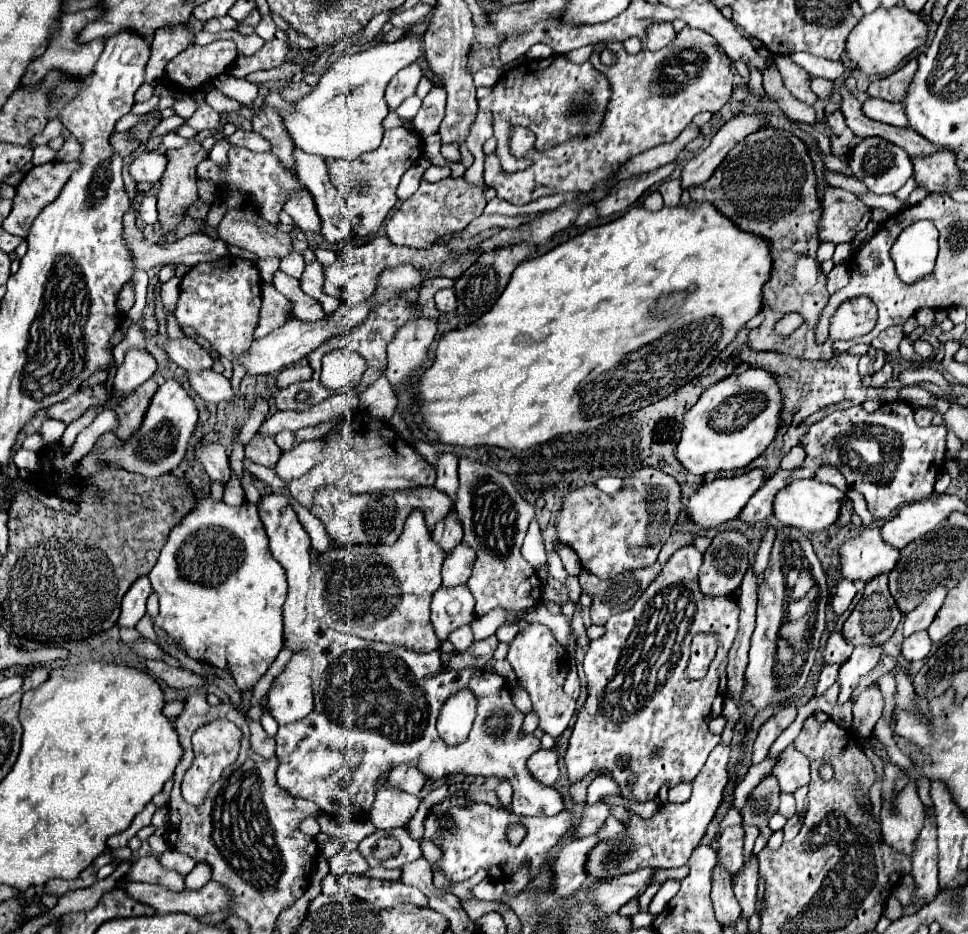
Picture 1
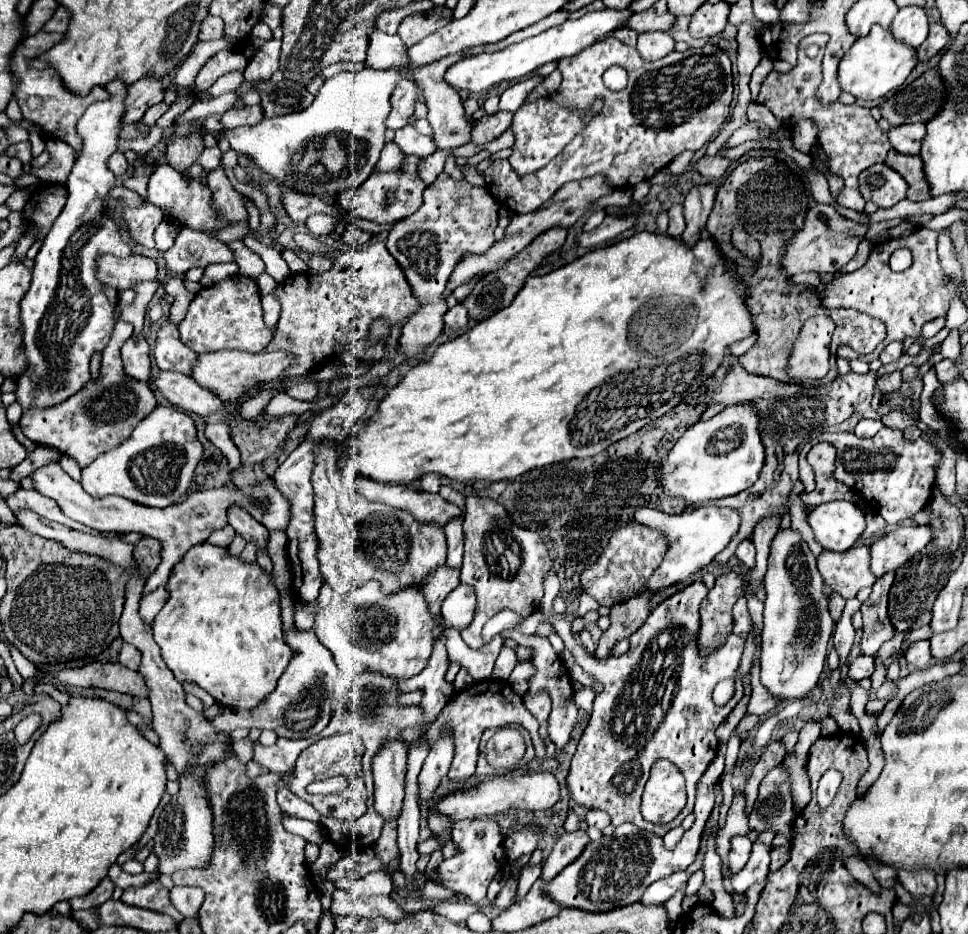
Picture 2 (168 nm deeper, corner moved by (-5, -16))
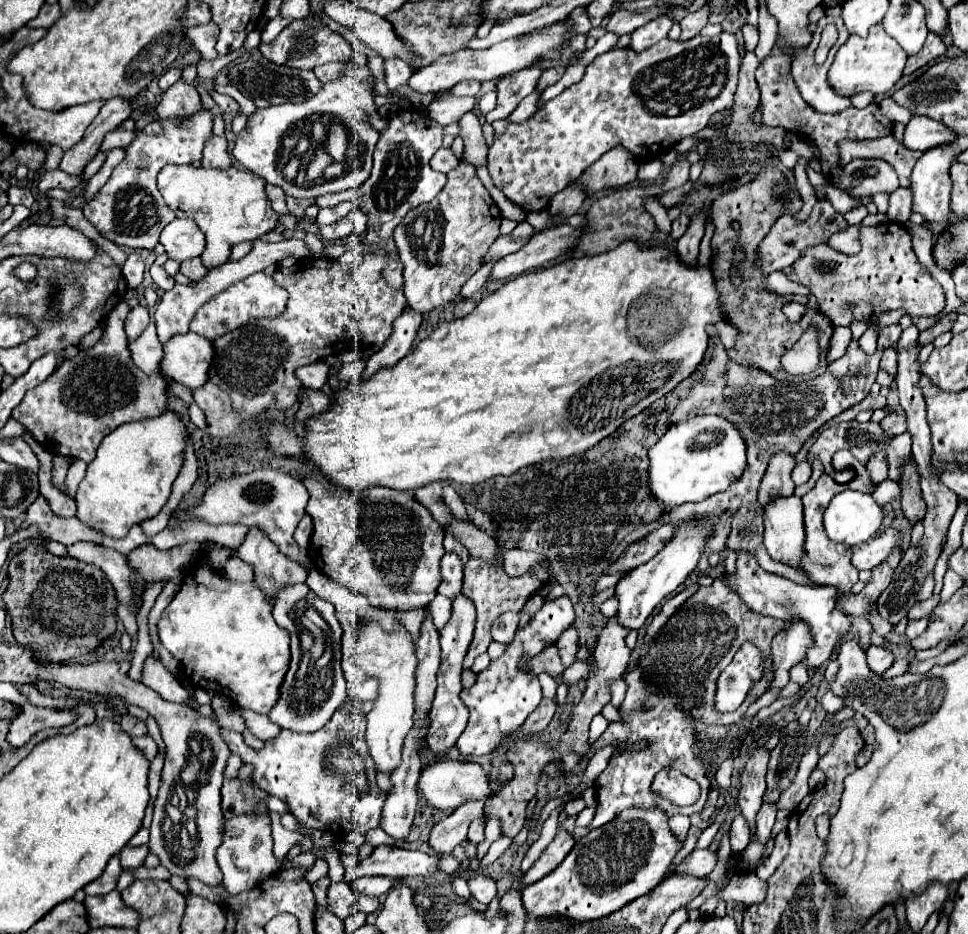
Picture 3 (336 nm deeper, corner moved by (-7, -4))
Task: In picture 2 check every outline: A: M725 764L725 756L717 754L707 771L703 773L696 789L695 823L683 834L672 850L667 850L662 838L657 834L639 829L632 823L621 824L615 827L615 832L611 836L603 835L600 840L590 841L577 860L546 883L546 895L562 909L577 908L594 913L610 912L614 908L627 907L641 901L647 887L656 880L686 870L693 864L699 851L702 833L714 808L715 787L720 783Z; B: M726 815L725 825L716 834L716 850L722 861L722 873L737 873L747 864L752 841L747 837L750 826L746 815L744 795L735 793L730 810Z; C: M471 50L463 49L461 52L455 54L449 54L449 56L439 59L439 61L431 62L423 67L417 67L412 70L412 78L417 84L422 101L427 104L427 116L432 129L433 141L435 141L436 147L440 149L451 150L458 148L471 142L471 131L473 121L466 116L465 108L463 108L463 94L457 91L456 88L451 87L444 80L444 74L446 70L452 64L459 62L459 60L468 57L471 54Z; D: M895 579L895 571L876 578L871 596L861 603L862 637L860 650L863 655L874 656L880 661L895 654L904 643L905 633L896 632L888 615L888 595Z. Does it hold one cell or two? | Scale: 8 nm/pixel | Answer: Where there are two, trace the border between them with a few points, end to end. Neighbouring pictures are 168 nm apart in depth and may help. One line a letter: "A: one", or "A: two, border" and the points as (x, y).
A: one
B: two, border (746, 836), (735, 834), (730, 839), (730, 848), (727, 854), (727, 868), (729, 872)
C: one
D: two, border (896, 632), (876, 651), (876, 657)

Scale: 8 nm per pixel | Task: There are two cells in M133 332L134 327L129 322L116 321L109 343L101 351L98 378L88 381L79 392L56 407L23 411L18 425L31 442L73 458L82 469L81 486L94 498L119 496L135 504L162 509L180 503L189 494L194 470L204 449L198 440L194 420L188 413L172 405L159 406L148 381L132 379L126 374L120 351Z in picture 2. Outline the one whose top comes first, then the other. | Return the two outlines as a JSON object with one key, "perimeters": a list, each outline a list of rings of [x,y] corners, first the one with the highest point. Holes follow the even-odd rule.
{"perimeters":[[[[116,321],[109,343],[101,351],[98,378],[88,381],[79,392],[56,404],[56,407],[23,411],[18,424],[23,434],[39,446],[53,448],[59,454],[73,458],[81,469],[92,464],[99,454],[111,451],[111,448],[127,440],[137,424],[158,406],[148,381],[132,379],[124,370],[120,351],[133,332],[134,327],[129,322]]],[[[172,405],[157,406],[149,416],[143,418],[133,432],[111,451],[99,454],[92,464],[82,469],[80,484],[94,498],[119,496],[150,508],[167,508],[189,494],[195,467],[203,456],[203,445],[198,440],[198,432],[194,420],[188,413]]]]}

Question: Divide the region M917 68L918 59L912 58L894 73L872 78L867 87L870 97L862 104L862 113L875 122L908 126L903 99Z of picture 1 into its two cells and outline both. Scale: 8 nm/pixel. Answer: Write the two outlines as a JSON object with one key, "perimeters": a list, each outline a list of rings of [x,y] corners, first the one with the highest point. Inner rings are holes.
{"perimeters":[[[[912,58],[899,70],[886,77],[874,77],[869,81],[867,92],[870,97],[888,102],[903,103],[906,91],[912,82],[914,73],[918,68],[918,59]]],[[[869,97],[862,104],[862,113],[875,122],[891,124],[894,127],[908,126],[905,106],[900,102],[888,102],[888,100]]]]}

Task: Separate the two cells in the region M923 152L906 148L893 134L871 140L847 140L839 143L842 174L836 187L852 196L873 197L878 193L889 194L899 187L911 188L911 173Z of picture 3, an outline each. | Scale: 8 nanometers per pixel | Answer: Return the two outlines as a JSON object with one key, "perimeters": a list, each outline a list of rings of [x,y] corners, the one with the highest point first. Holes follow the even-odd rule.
{"perimeters":[[[[893,134],[871,140],[847,140],[839,143],[841,167],[855,158],[880,159],[897,171],[900,187],[911,188],[911,173],[923,152],[906,148]]],[[[855,158],[843,167],[835,185],[852,196],[871,198],[882,192],[891,195],[900,187],[900,180],[885,160]]]]}

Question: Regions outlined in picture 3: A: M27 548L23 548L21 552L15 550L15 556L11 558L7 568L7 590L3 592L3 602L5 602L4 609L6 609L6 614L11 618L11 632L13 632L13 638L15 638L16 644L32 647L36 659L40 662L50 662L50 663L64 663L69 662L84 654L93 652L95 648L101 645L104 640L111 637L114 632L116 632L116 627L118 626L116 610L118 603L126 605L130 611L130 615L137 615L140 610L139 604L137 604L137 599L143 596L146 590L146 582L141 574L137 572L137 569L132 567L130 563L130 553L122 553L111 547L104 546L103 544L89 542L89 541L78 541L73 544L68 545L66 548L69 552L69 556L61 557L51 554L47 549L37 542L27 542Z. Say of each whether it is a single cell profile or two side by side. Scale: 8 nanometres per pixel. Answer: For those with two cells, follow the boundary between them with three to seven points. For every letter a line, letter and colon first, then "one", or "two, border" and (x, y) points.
A: two, border (68, 556), (94, 563), (108, 578), (118, 602)

